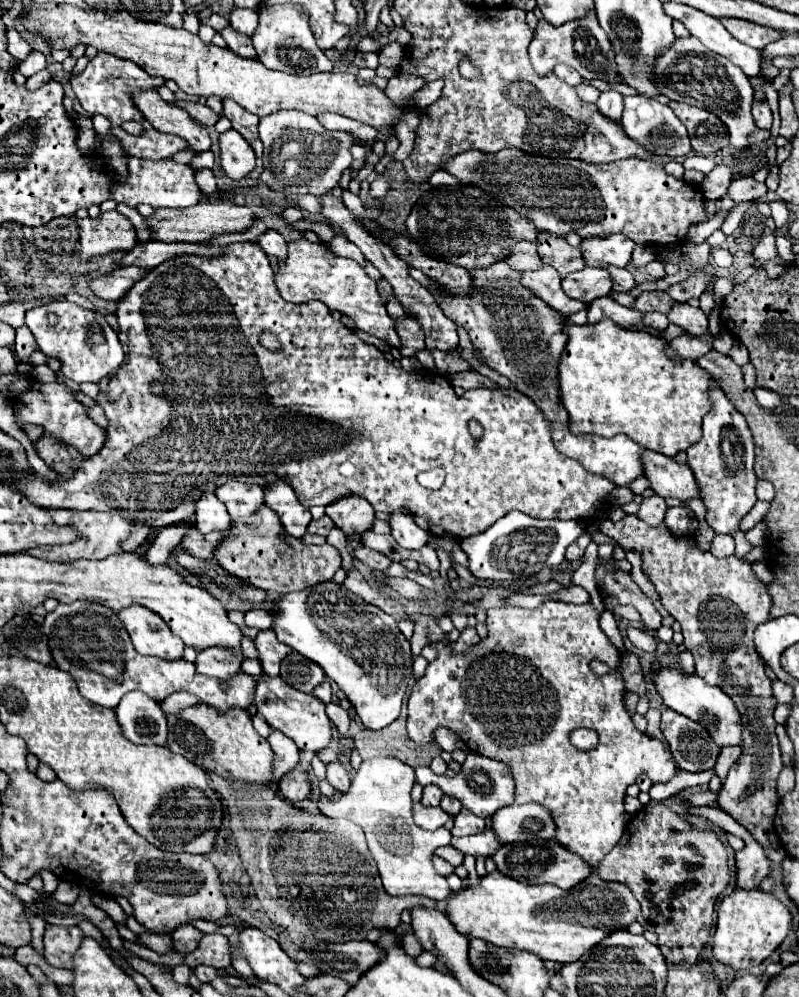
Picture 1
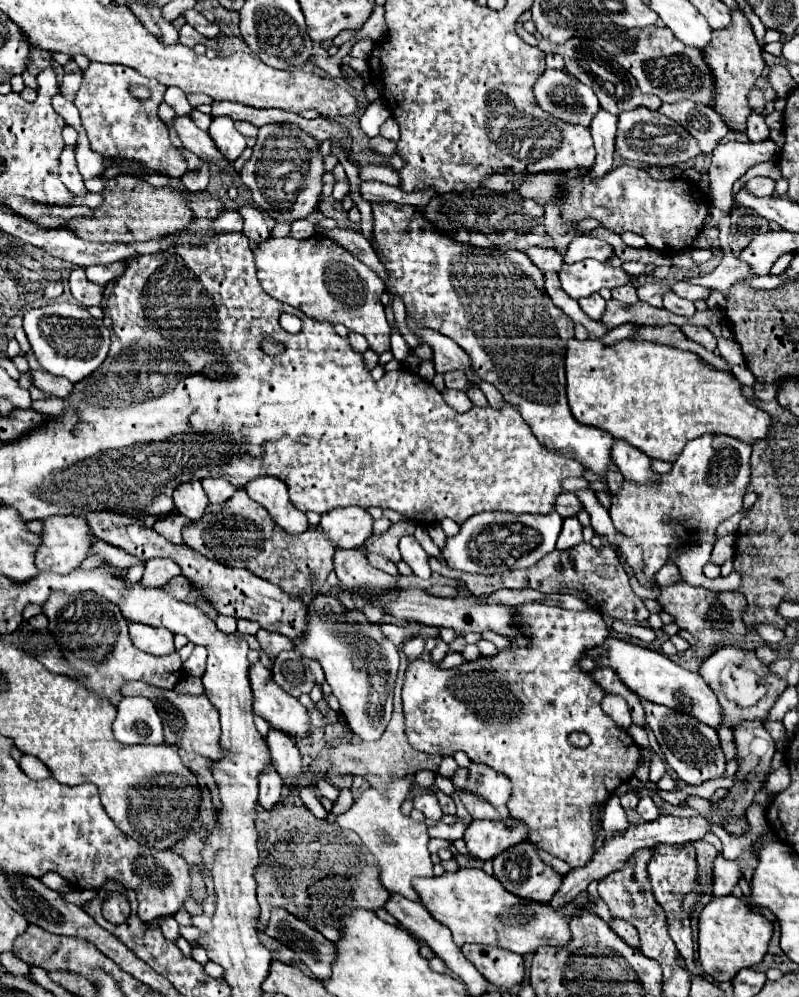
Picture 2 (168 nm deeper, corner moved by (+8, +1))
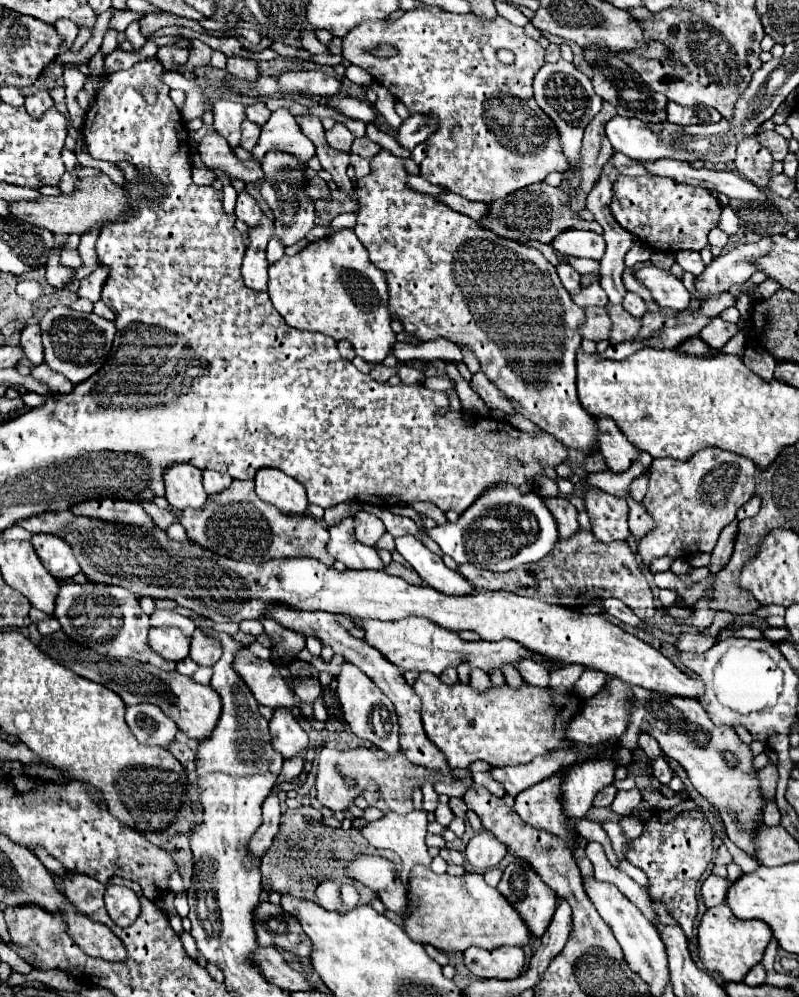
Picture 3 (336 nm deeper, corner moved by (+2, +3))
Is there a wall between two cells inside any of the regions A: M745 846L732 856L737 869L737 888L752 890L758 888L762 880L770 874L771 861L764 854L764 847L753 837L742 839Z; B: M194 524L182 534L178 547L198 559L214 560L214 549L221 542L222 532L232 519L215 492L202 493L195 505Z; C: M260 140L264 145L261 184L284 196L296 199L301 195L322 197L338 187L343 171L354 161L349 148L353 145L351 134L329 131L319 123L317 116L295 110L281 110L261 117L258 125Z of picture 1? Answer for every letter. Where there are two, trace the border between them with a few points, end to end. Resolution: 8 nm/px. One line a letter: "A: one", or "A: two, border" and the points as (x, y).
A: one
B: two, border (193, 524), (202, 533), (210, 531), (221, 532)
C: one

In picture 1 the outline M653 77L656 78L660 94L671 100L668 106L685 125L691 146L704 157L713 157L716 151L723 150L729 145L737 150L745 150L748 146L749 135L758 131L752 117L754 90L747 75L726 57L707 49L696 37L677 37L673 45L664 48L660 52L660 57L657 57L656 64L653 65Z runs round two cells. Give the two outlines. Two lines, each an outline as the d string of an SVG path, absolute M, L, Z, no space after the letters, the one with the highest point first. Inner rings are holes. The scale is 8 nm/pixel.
M677 37L673 45L664 48L653 65L653 77L660 94L671 101L688 103L717 115L728 128L733 148L745 150L749 135L758 131L752 117L754 90L747 75L726 57L707 49L696 37Z
M669 102L668 106L685 125L693 149L710 157L730 145L728 128L709 110L684 102Z

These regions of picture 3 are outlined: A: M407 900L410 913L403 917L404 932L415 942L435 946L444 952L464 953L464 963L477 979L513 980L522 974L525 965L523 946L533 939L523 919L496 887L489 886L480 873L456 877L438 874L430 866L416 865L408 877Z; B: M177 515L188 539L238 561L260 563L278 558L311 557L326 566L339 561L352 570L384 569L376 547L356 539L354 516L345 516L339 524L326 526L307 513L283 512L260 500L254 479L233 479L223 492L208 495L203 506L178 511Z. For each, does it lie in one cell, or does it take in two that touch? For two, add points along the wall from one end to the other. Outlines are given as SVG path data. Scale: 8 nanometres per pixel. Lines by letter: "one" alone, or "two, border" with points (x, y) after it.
A: two, border (521, 947), (502, 945), (485, 950), (472, 946), (463, 952)
B: two, border (327, 526), (328, 534), (324, 547), (336, 560)

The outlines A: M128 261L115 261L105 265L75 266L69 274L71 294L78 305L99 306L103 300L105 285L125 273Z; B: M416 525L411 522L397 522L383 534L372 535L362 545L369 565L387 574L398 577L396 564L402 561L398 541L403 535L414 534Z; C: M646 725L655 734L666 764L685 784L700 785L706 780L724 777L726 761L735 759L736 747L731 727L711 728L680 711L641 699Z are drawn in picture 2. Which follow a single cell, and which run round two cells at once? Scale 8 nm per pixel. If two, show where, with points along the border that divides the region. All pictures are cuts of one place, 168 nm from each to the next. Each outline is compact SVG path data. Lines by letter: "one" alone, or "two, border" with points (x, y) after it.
A: two, border (85, 268), (84, 271), (88, 279), (104, 285)
B: two, border (365, 552), (382, 554), (395, 564)
C: two, border (717, 729), (716, 734), (720, 749), (726, 760)

